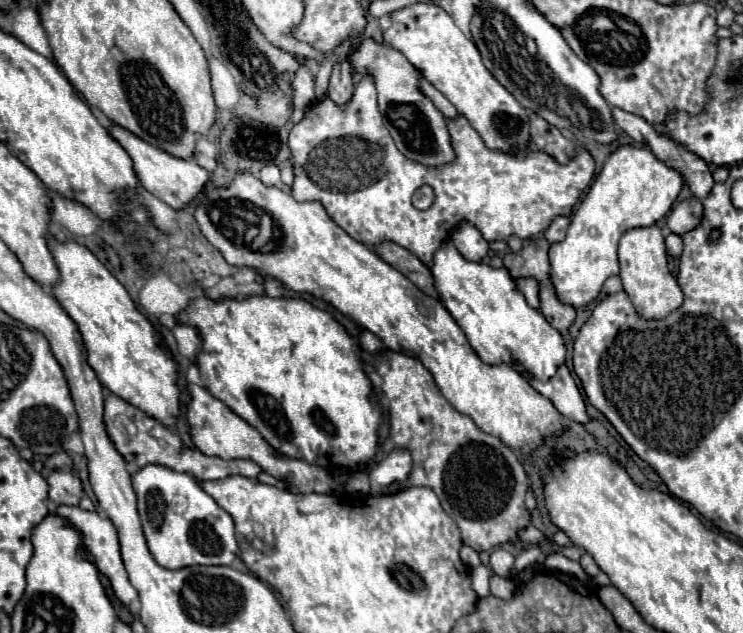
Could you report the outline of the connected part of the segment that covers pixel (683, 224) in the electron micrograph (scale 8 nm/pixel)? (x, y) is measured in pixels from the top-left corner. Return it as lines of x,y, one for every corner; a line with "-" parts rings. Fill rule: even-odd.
692,196
688,200
678,202
672,208
672,212
666,218
666,224
668,224
670,232
682,236
682,234
698,228
702,218
704,218
704,206
702,206
702,202
698,198

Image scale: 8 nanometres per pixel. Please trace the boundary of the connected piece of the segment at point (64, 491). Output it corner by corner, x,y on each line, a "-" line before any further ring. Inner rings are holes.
56,470
48,478
50,486
50,500
56,504
66,504
66,506
78,506
80,498
84,496
82,482
76,474
66,472
66,470

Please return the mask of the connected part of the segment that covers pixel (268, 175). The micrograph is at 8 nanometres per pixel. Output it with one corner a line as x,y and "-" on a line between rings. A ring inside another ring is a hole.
268,164
266,168
260,170
260,180
266,186
282,186
282,182
280,182
280,170
274,164

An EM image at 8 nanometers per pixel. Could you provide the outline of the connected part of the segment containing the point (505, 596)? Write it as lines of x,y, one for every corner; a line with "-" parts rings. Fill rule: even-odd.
492,576
490,578
490,592
502,600
510,600
512,594
514,594
514,580
506,580
506,578
500,578
500,576

